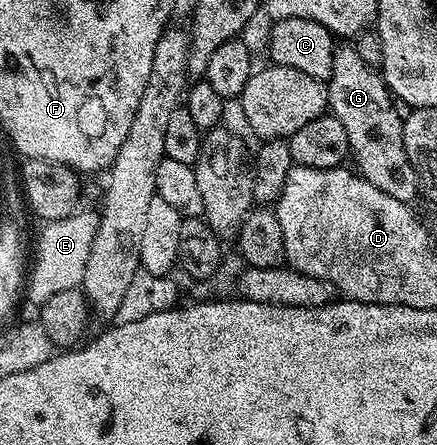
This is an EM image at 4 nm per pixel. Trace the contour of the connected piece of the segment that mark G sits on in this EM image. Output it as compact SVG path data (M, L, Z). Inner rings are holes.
M353 46L339 47L334 53L334 66L328 81L329 85L329 111L344 126L350 143L350 156L358 163L357 171L376 190L384 190L384 194L392 194L392 198L413 201L413 196L419 195L418 175L404 150L404 134L402 133L403 117L398 116L396 101L390 94L386 81L382 79L381 71L372 69L368 62L362 61L360 54L356 54Z

